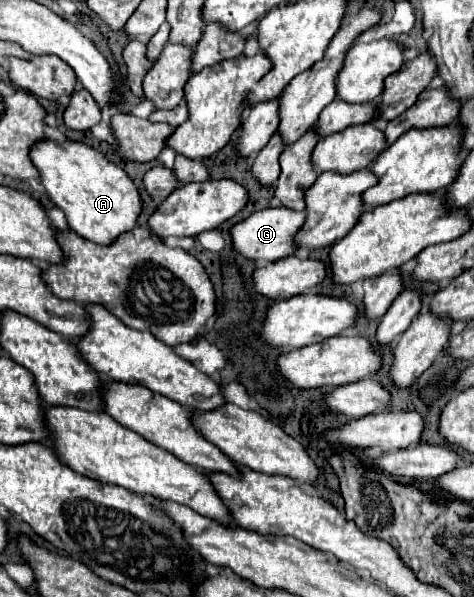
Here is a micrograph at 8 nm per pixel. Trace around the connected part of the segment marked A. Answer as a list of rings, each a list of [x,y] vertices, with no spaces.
[[[44,140],[38,142],[32,152],[30,152],[32,162],[36,164],[36,168],[40,170],[40,180],[50,196],[50,200],[62,208],[66,212],[68,224],[70,228],[80,234],[86,240],[92,240],[96,244],[112,244],[122,232],[132,232],[136,228],[136,220],[142,212],[142,198],[138,188],[134,186],[134,182],[128,178],[128,174],[112,164],[102,152],[82,144],[82,142],[64,142],[58,144],[54,140]]]

